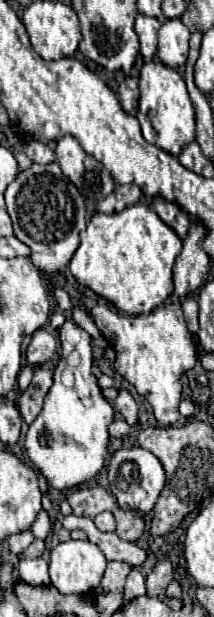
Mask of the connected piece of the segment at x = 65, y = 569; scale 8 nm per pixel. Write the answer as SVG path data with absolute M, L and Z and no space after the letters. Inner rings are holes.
M88 540L60 542L50 552L50 580L60 594L86 594L100 586L106 570L102 550Z

